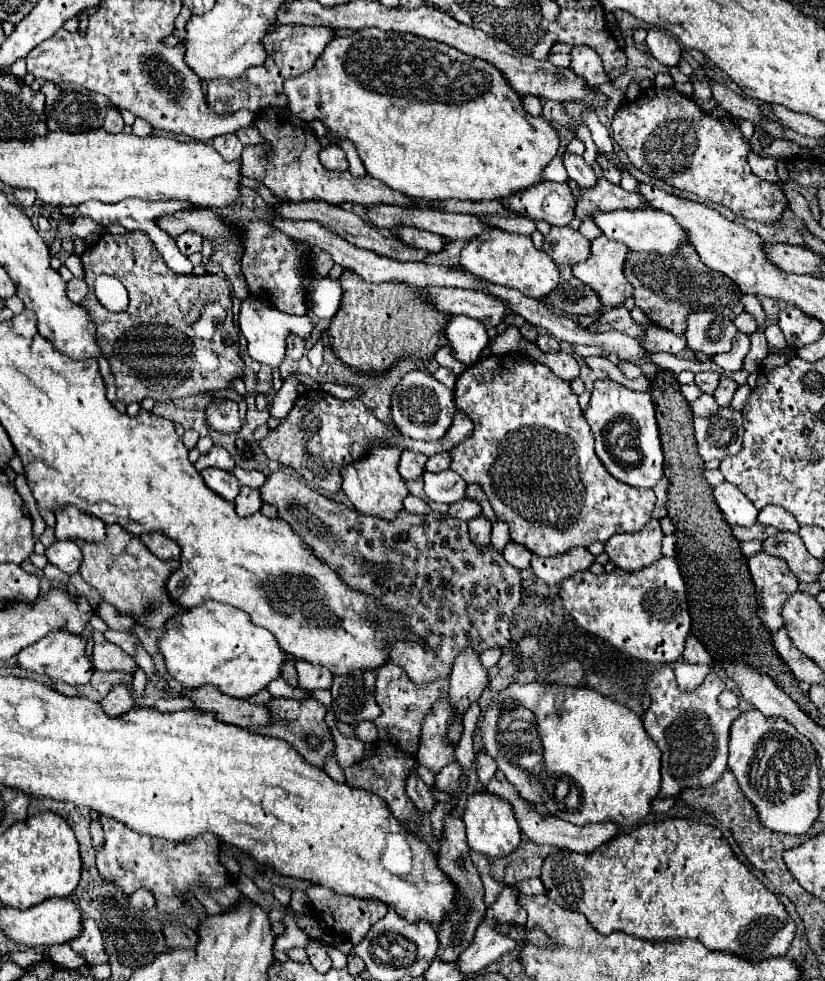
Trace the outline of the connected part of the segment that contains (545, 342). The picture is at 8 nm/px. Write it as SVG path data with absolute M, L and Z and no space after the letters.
M540 335L540 337L536 339L536 345L538 345L538 349L540 349L542 353L554 353L554 351L560 349L560 343L558 343L552 335Z

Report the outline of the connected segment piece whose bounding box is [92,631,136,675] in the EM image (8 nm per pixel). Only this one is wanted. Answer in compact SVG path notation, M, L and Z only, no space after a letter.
M98 631L92 633L94 637L94 669L98 671L122 671L128 675L136 673L136 661L124 653L116 643L110 643Z

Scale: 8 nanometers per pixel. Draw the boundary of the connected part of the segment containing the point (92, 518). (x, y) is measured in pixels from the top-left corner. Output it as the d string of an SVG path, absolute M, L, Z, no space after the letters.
M76 507L62 509L56 515L56 537L64 539L82 539L90 543L100 543L106 539L106 523L92 513L78 511Z

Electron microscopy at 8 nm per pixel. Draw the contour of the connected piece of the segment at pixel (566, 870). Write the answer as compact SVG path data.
M666 819L638 825L634 831L620 833L588 855L558 849L546 857L542 881L550 899L564 909L584 913L590 925L602 935L622 931L650 941L696 939L712 951L730 951L752 961L784 957L796 935L796 923L786 913L780 899L738 861L722 831L690 819Z

